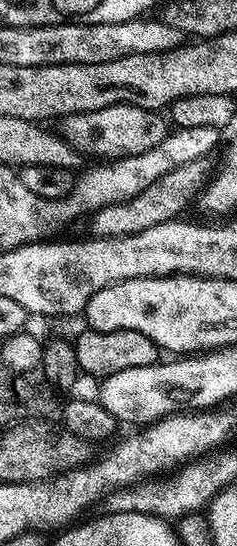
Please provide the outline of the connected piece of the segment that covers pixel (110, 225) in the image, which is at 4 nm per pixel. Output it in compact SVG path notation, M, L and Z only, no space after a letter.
M201 159L175 167L169 174L156 179L140 194L95 210L90 217L90 222L92 221L91 236L96 239L105 239L138 235L138 231L147 231L150 227L158 227L158 223L177 220L183 214L180 212L191 201L193 204L197 195L203 190L210 176L210 165L208 169L207 163L207 160Z

